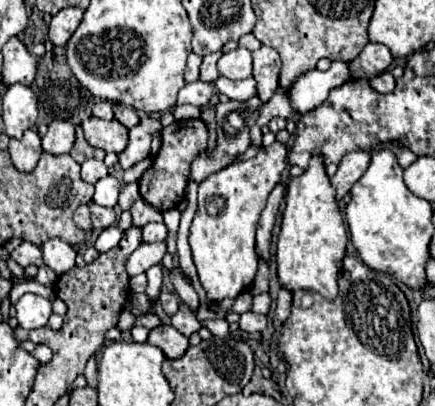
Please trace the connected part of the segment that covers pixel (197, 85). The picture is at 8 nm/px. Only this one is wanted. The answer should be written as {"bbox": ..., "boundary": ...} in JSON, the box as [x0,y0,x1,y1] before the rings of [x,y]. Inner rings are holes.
{"bbox":[177,80,213,106],"boundary":[[[195,80],[195,82],[187,82],[181,90],[179,90],[179,98],[177,104],[193,104],[193,106],[207,106],[209,98],[213,96],[213,88],[207,82]]]}

